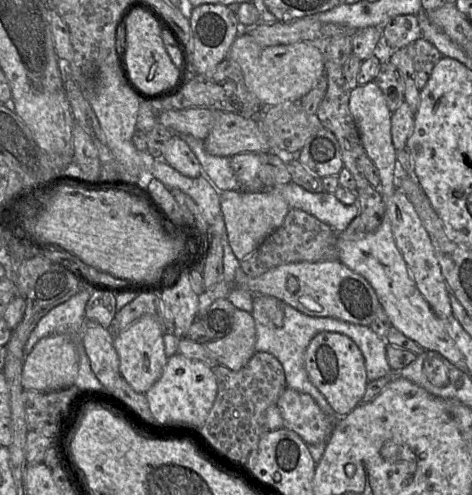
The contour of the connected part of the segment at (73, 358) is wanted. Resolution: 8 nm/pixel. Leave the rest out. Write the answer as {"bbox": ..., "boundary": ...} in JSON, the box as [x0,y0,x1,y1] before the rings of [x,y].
{"bbox":[22,334,79,392],"boundary":[[[53,334],[40,339],[26,356],[22,370],[24,390],[53,392],[74,386],[79,370],[76,344],[66,335]]]}

